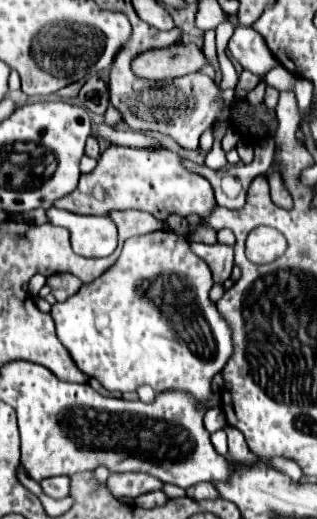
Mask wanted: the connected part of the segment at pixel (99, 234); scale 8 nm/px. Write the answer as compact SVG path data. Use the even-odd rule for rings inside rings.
M51 208L51 224L71 232L71 246L79 256L109 256L117 246L117 226L109 216L77 216L61 208Z

